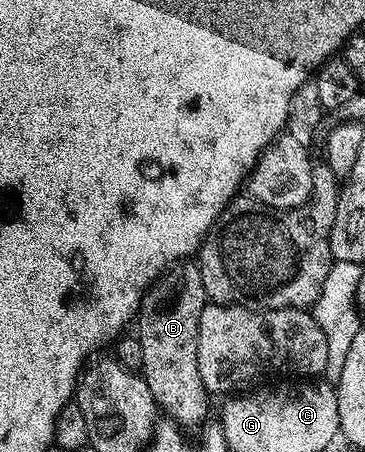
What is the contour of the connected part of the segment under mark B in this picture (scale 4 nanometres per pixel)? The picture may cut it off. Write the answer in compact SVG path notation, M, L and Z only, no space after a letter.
M183 260L169 267L143 294L136 318L136 337L144 352L140 373L158 403L159 411L166 413L167 410L173 421L187 427L205 423L212 402L211 395L204 388L204 380L200 380L200 364L196 364L198 321L200 312L204 312L207 305L200 268L193 261Z

